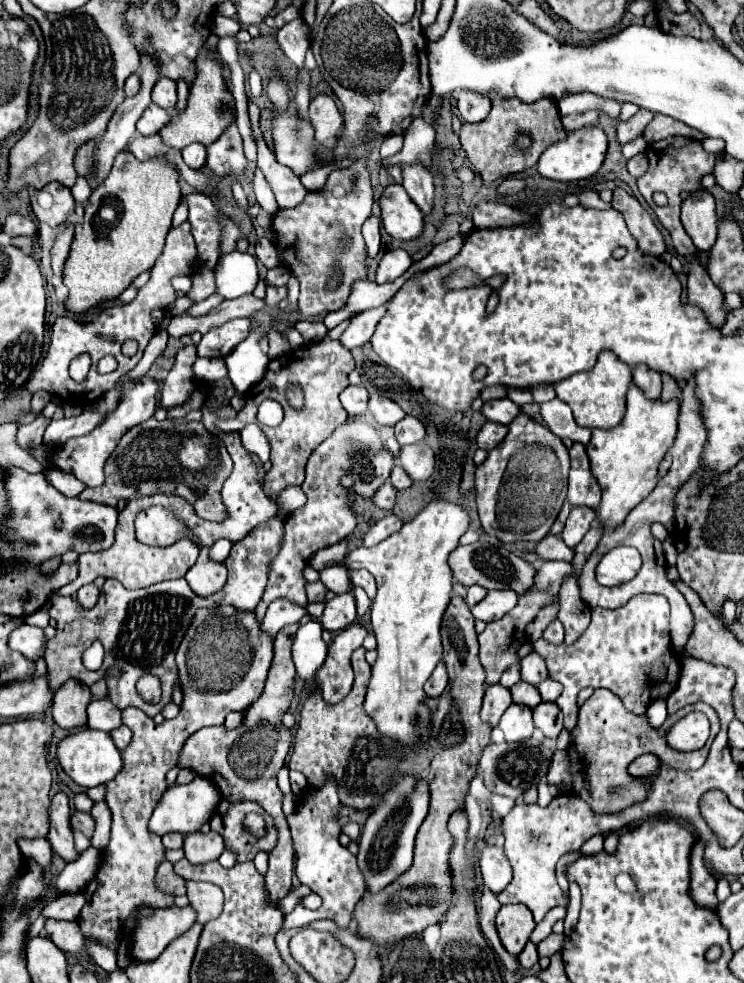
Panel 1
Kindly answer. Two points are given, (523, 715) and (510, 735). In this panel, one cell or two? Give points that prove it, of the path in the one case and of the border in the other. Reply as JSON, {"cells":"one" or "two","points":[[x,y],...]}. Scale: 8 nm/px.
{"cells":"one","points":[[519,726]]}

